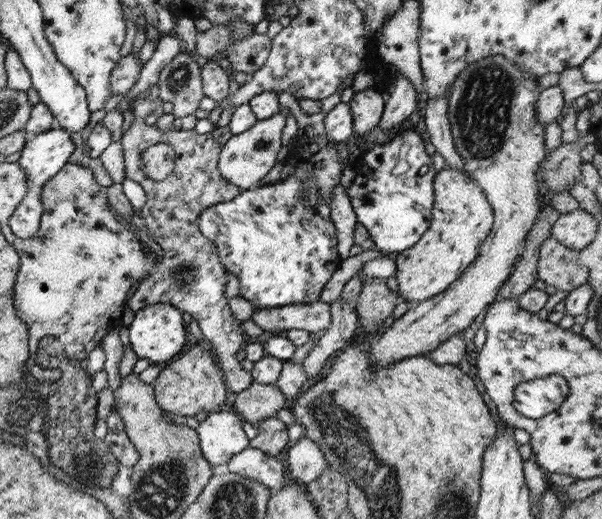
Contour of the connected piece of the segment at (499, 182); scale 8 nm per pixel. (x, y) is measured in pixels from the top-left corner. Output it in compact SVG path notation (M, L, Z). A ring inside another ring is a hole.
M493 55L480 58L465 67L451 83L447 94L448 123L455 152L463 161L464 170L484 192L489 206L493 209L491 232L480 244L477 256L473 262L454 280L445 291L439 292L433 298L412 304L391 326L381 334L379 340L370 347L372 369L385 368L392 362L407 359L415 355L425 355L437 348L444 340L454 334L461 333L479 312L483 312L488 304L499 295L500 286L511 274L514 264L518 261L524 249L524 242L533 226L539 210L537 200L537 169L545 157L543 145L544 126L538 123L534 115L534 104L541 88L537 87L537 79L526 75L518 64L511 63L504 56Z

